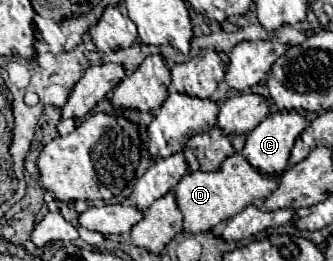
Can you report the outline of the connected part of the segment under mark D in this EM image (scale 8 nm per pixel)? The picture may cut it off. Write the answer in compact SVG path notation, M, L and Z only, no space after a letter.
M233 154L223 160L221 168L215 172L187 172L177 188L177 204L183 212L183 222L187 232L205 232L215 228L219 222L239 214L245 206L249 206L253 200L265 200L269 194L279 186L281 174L263 174L257 168L253 168L243 154Z

